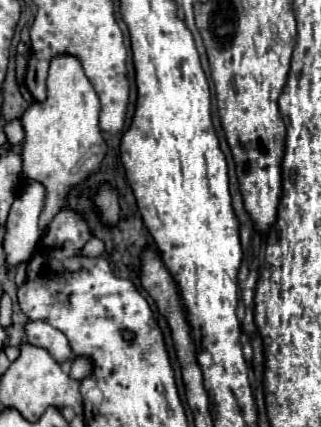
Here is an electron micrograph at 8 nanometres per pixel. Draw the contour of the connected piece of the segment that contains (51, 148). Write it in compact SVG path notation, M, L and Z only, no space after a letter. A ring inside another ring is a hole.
M66 54L66 56L56 56L56 58L52 58L52 62L50 62L50 72L48 72L48 98L46 98L44 102L34 102L34 104L30 104L28 110L22 114L22 126L24 126L24 132L26 132L26 138L24 138L24 152L22 152L22 158L24 158L22 172L24 172L24 178L36 180L36 182L40 182L40 184L46 188L46 204L44 204L44 210L42 210L42 214L40 214L40 226L44 226L44 230L46 230L46 226L50 224L50 220L66 206L66 198L68 198L70 190L72 190L74 186L82 184L88 176L96 174L96 172L100 170L100 166L102 166L102 160L104 160L104 156L106 156L106 152L108 152L108 144L106 144L106 140L104 140L104 136L102 136L102 130L100 130L100 126L98 126L98 118L100 118L100 100L98 100L98 94L96 94L96 90L92 88L90 80L84 76L84 70L82 70L82 66L80 66L80 62L78 62L74 56L68 56L68 54Z

